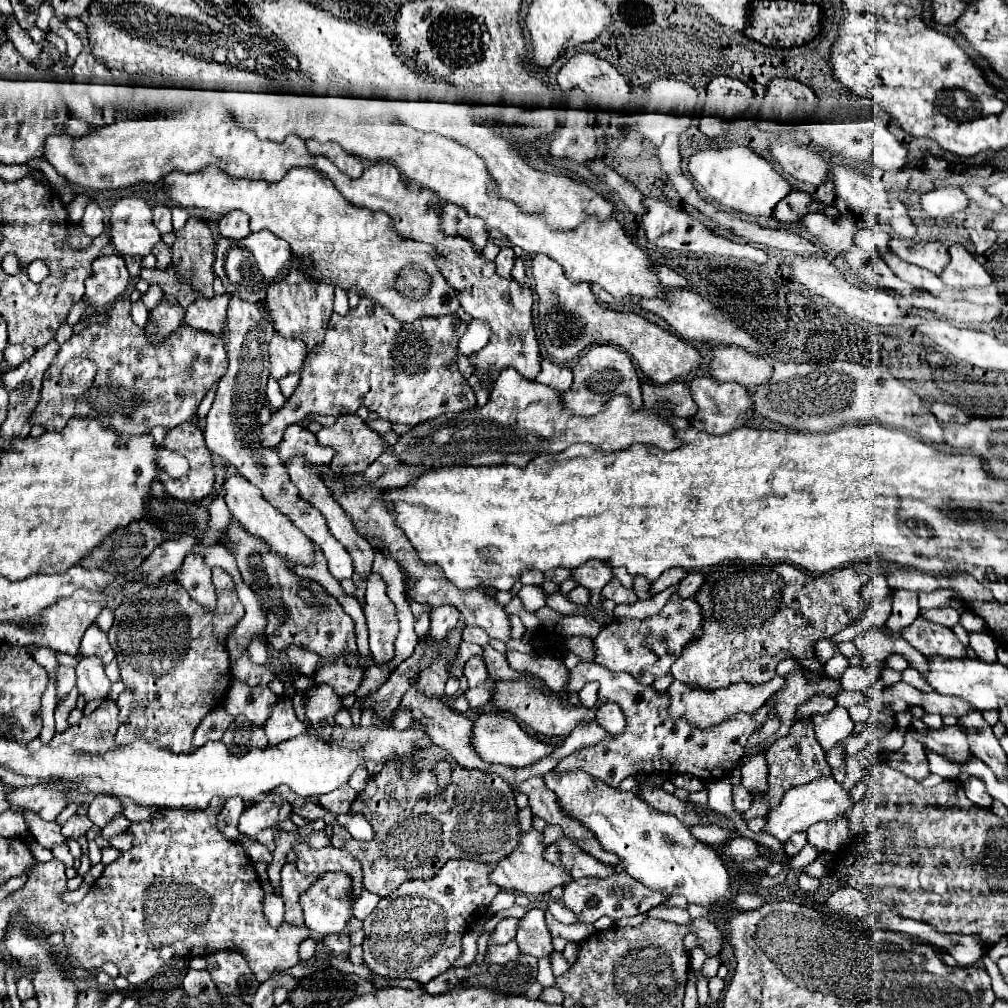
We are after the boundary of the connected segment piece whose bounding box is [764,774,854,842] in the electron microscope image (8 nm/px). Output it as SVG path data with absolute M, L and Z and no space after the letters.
M824 776L818 778L806 786L796 786L792 790L786 792L786 796L782 798L782 804L774 810L768 812L766 816L766 826L764 832L776 836L780 842L786 842L794 832L806 832L806 828L810 828L816 822L836 822L838 818L846 816L846 812L854 806L852 794L850 790L846 790L842 784L838 784L834 780L834 776Z

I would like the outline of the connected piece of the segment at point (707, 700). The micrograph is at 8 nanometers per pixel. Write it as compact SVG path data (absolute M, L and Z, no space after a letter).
M774 676L768 684L762 684L762 686L750 686L746 682L740 682L740 684L734 684L734 686L728 686L728 688L720 688L720 690L714 690L714 692L704 692L704 690L698 690L698 688L692 688L692 686L684 686L682 682L674 680L668 688L668 698L670 698L670 704L668 704L668 714L672 720L686 720L692 728L698 728L698 730L708 730L716 724L720 724L722 720L726 718L734 718L738 712L744 712L744 714L752 714L756 712L758 708L762 708L766 704L766 700L778 692L780 688L784 688L786 684L786 676Z

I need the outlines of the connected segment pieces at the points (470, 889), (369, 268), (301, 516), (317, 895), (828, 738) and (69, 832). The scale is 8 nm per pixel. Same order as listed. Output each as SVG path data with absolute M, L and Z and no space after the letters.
M458 858L448 860L430 882L404 882L398 890L394 890L394 894L382 898L374 912L364 918L364 962L384 978L412 978L420 984L452 968L454 962L462 956L464 932L482 918L492 898L500 892L500 888L490 880L490 872L492 868L484 862Z
M206 168L194 174L180 174L170 172L164 178L164 188L168 190L172 204L184 206L184 208L206 208L210 210L212 218L222 218L222 214L228 214L230 210L242 210L250 216L250 230L258 232L262 228L268 228L278 238L286 240L292 248L294 256L308 256L314 260L314 270L310 270L312 276L322 278L334 286L342 286L344 290L350 290L350 286L356 284L358 294L366 294L374 298L378 304L382 304L394 318L400 322L414 322L422 316L442 316L442 314L454 314L460 310L460 292L448 284L448 280L442 276L438 266L438 252L432 250L432 246L426 246L412 238L402 238L394 230L394 220L388 214L382 212L370 212L366 208L358 208L350 204L328 180L324 174L312 170L312 168L292 168L280 182L268 184L262 180L250 180L250 178L232 178L224 174L218 168Z
M236 294L230 298L228 306L228 370L218 382L214 404L206 416L204 438L206 446L216 454L222 456L228 464L236 466L238 472L248 478L260 492L266 496L270 504L274 504L282 514L286 514L294 526L298 526L312 542L316 542L326 560L328 570L336 580L352 578L354 566L348 550L330 534L326 526L326 518L322 512L310 506L304 498L300 498L298 488L288 478L288 470L282 464L278 450L274 446L264 446L258 438L260 432L260 410L266 404L266 380L270 376L270 340L276 334L274 322L268 310L266 300L262 302L248 302L238 298Z
M326 872L300 898L306 926L316 934L342 932L352 914L352 876L344 872Z
M836 706L828 714L814 714L810 716L810 720L816 726L816 738L826 752L838 742L844 742L854 728L854 722L850 720L848 710L844 706Z
M72 816L68 818L68 822L62 826L62 834L66 838L78 838L82 834L86 834L92 828L92 822L88 816Z

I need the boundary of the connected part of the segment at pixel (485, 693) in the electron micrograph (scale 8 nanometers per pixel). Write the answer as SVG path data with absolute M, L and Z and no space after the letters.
M486 679L484 684L481 684L480 687L469 688L464 696L469 702L470 708L479 708L487 704L491 698L491 686L489 680Z

